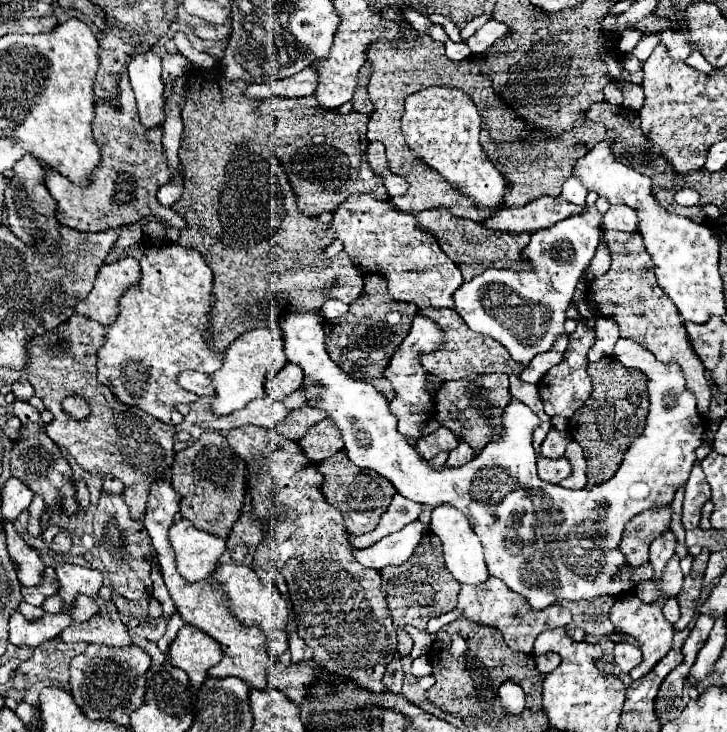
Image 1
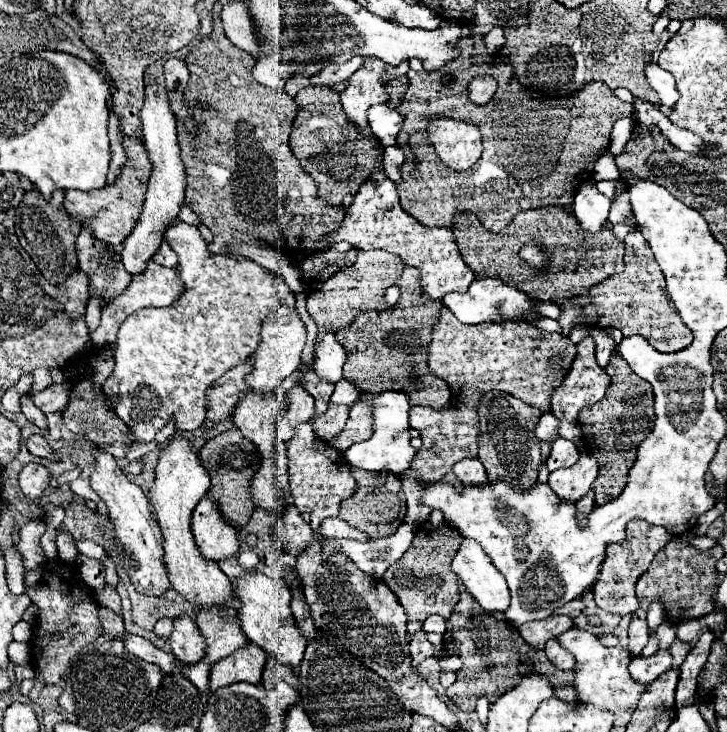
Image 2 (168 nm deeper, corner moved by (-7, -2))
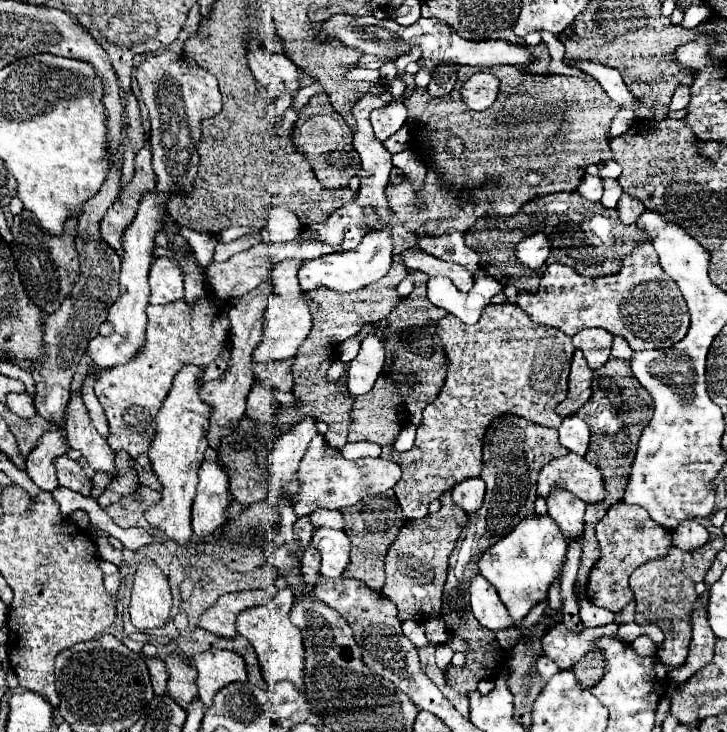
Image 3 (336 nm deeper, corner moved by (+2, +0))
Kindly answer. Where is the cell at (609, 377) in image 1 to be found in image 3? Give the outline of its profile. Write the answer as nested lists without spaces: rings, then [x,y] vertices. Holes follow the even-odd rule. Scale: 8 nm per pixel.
[[[612,358],[600,366],[598,370],[594,370],[594,378],[592,378],[592,396],[590,400],[578,410],[578,416],[588,424],[590,428],[590,446],[586,452],[586,460],[590,464],[596,464],[596,468],[600,468],[602,476],[604,476],[604,490],[606,490],[606,498],[600,504],[588,504],[586,508],[586,528],[584,528],[584,548],[582,548],[582,560],[580,560],[580,570],[578,570],[578,578],[576,578],[576,598],[582,600],[586,598],[586,582],[588,582],[588,574],[594,568],[596,560],[600,558],[600,546],[596,540],[596,524],[604,518],[604,514],[608,512],[608,508],[616,502],[622,500],[628,476],[630,476],[630,466],[634,462],[634,454],[636,454],[636,444],[640,440],[642,430],[648,426],[648,422],[652,420],[652,412],[654,412],[654,404],[652,398],[648,396],[648,392],[640,386],[640,382],[634,378],[630,362],[628,360],[618,360]]]

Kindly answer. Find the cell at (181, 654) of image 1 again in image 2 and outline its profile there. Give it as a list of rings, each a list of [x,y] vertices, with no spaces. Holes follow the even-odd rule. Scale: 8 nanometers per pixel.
[[[227,606],[201,608],[195,624],[205,636],[205,642],[207,642],[205,658],[209,664],[215,664],[217,660],[227,658],[229,654],[245,646],[245,634],[239,626],[237,612]]]

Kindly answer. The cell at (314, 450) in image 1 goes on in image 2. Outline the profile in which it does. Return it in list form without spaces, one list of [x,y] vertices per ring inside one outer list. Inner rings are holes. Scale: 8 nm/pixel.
[[[355,402],[351,406],[351,414],[349,414],[349,420],[345,424],[345,430],[329,444],[335,450],[345,452],[349,446],[363,442],[371,436],[373,436],[373,414],[365,402]]]

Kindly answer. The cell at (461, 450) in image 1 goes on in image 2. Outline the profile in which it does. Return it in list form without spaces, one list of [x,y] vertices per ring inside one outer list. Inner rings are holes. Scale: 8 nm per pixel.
[[[479,458],[457,462],[457,466],[453,466],[453,472],[465,486],[483,486],[487,482],[487,472]]]

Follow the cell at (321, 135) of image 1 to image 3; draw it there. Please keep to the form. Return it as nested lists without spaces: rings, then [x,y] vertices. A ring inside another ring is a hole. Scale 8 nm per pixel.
[[[326,92],[314,94],[306,106],[298,112],[294,124],[292,142],[300,154],[312,164],[318,182],[326,188],[346,188],[348,182],[360,172],[360,160],[352,146],[352,128],[342,120],[342,116],[332,108]]]

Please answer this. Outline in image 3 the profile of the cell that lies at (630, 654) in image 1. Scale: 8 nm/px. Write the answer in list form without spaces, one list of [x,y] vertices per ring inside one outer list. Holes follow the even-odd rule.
[[[638,636],[630,646],[640,654],[640,656],[654,656],[656,654],[656,644],[648,636]]]

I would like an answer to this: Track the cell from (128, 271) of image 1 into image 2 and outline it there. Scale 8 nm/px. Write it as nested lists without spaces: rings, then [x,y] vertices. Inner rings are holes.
[[[149,262],[147,266],[147,272],[141,274],[141,278],[131,278],[131,284],[129,288],[125,290],[125,294],[121,294],[121,298],[115,298],[111,304],[107,304],[101,312],[101,324],[99,328],[93,332],[91,336],[91,342],[95,346],[107,346],[107,344],[113,344],[115,338],[117,338],[117,330],[119,326],[123,324],[123,320],[141,310],[141,308],[147,308],[147,306],[169,306],[173,304],[181,294],[185,292],[185,284],[181,282],[177,270],[173,268],[165,268],[161,264],[155,264],[155,262]]]

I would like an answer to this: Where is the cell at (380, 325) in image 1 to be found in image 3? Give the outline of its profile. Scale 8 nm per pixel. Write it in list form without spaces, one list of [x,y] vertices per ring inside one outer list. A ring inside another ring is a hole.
[[[410,272],[412,280],[414,280],[414,290],[410,296],[402,298],[400,304],[388,314],[388,318],[380,320],[380,322],[372,322],[372,324],[364,324],[364,328],[360,330],[358,338],[366,338],[368,334],[378,334],[382,344],[384,344],[384,352],[386,352],[386,362],[384,362],[384,370],[382,374],[392,376],[394,384],[398,384],[398,392],[404,396],[404,402],[408,406],[408,412],[412,416],[410,422],[414,422],[418,426],[420,418],[422,418],[422,410],[426,404],[430,404],[442,384],[444,384],[444,376],[446,376],[446,356],[444,356],[444,348],[440,344],[440,338],[436,334],[436,324],[438,320],[448,314],[440,308],[436,308],[428,298],[426,298],[426,282],[428,276],[424,272]]]

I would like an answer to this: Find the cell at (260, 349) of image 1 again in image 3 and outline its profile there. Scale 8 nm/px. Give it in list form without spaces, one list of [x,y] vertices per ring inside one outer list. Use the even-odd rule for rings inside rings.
[[[272,298],[268,308],[266,308],[266,316],[264,316],[264,332],[262,332],[260,344],[252,352],[252,360],[256,364],[270,364],[270,362],[276,362],[276,360],[278,362],[292,360],[296,356],[300,344],[308,336],[310,328],[312,328],[312,318],[310,318],[310,312],[308,312],[308,304],[302,298],[298,298],[298,300]]]

